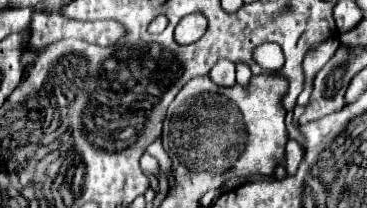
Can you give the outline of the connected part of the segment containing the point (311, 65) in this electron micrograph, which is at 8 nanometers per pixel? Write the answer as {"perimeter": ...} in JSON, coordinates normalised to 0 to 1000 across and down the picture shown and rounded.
{"perimeter":[[[894,178],[888,197],[877,197],[861,236],[850,236],[834,284],[828,284],[828,351],[834,351],[834,409],[828,409],[828,438],[817,447],[807,510],[828,510],[839,495],[839,466],[845,466],[845,438],[850,438],[850,389],[856,389],[856,361],[877,332],[877,313],[916,255],[916,236],[926,226],[926,197],[921,178]]]}

